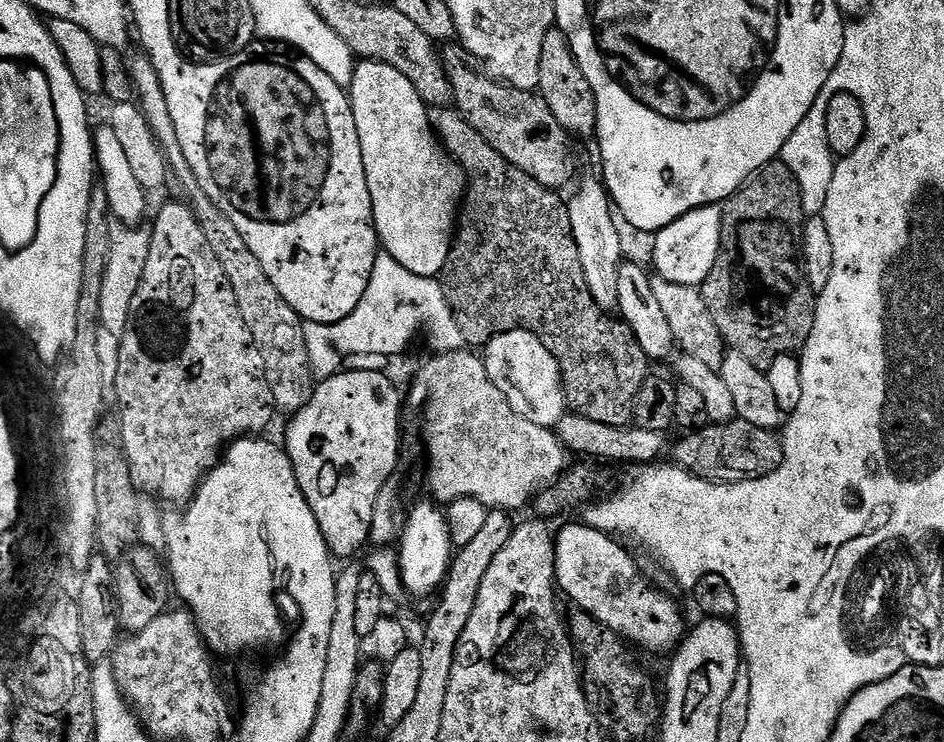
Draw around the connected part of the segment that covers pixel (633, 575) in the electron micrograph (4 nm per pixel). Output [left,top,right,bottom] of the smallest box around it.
[555,522,686,653]

